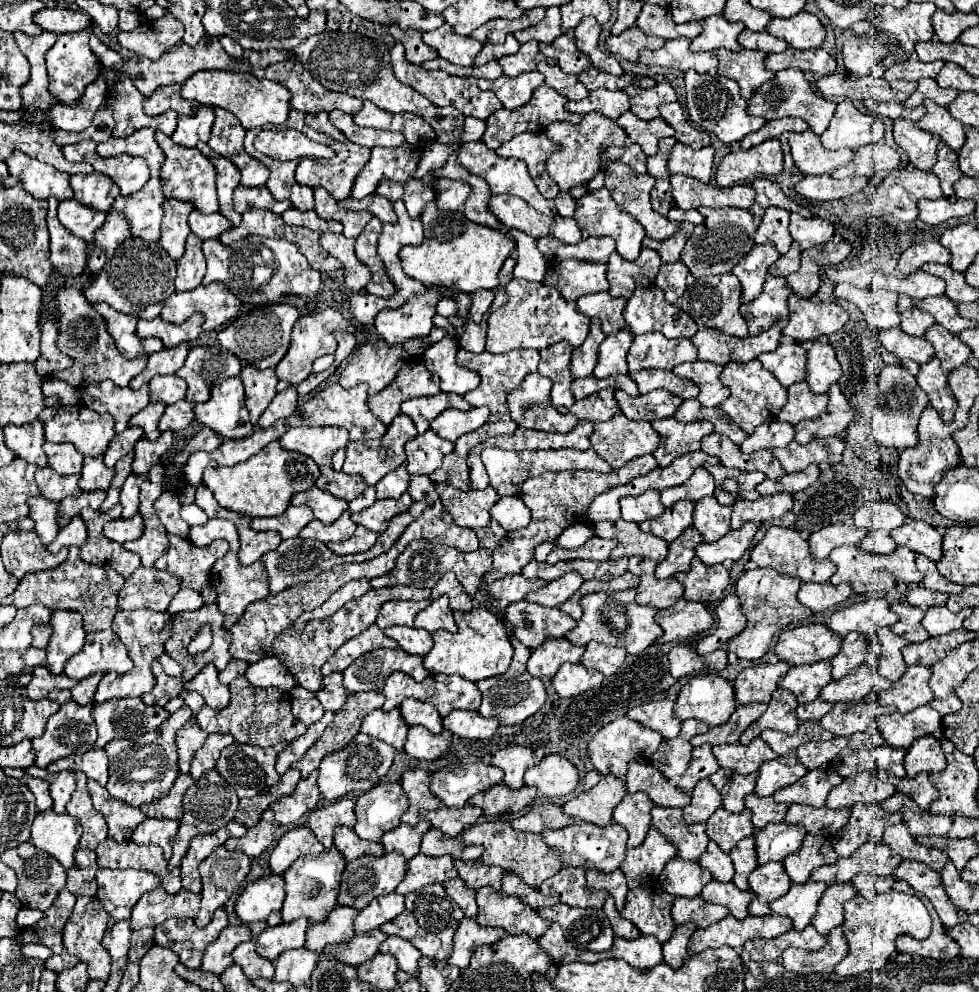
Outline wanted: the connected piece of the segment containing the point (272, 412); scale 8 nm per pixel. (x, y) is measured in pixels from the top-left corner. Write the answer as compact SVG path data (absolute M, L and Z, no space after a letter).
M294 386L286 388L284 392L278 392L276 398L272 400L270 408L266 408L264 414L260 416L258 426L260 426L260 428L270 428L276 420L292 416L294 410L296 410L296 402L298 402L298 392L296 392Z

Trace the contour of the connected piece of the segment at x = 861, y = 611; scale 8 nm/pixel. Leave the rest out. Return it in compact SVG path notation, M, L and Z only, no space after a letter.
M872 598L862 604L852 604L836 610L830 616L828 628L840 636L846 636L848 632L858 632L868 640L876 640L876 632L880 628L892 626L896 622L898 618L890 610L888 602L882 598Z

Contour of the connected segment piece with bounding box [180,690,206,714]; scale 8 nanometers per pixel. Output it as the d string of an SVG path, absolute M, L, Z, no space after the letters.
M184 690L180 696L184 698L184 704L192 708L192 714L198 714L198 710L206 704L204 698L202 698L202 694L198 694L198 692L186 692L186 690Z

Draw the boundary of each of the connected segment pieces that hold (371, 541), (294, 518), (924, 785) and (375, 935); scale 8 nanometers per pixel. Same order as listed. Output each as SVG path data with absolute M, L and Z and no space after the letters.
M358 526L356 532L354 532L348 540L344 540L344 542L340 542L340 544L334 544L334 542L332 542L332 544L328 544L328 548L334 550L336 554L344 556L344 554L366 552L366 550L370 550L374 544L376 544L376 532L372 532L372 530L364 528L364 526Z
M288 506L284 514L274 518L252 518L252 530L256 532L278 532L282 540L296 538L300 530L314 520L312 510L308 506Z
M918 774L916 778L900 778L896 780L896 790L910 796L920 810L928 810L928 806L936 800L936 788L930 784L928 774Z
M372 930L368 934L362 936L354 936L350 942L346 942L344 946L326 946L322 952L334 956L336 960L358 968L362 962L372 960L378 954L378 946L386 940L388 936L380 930Z

